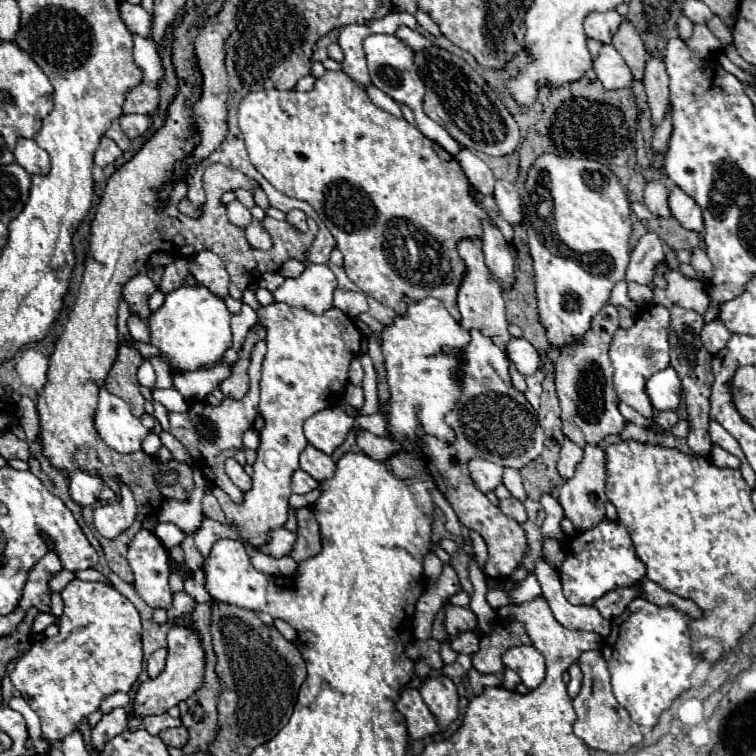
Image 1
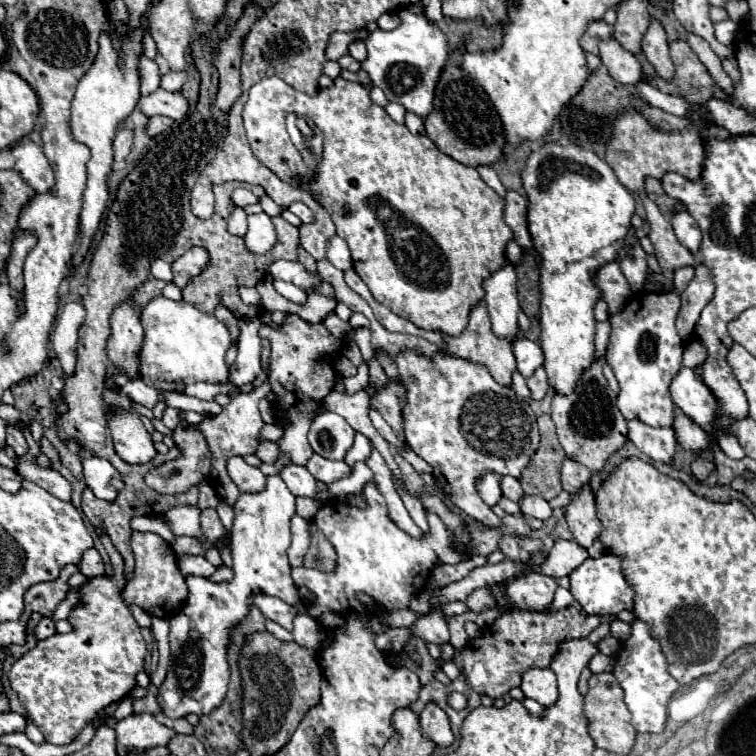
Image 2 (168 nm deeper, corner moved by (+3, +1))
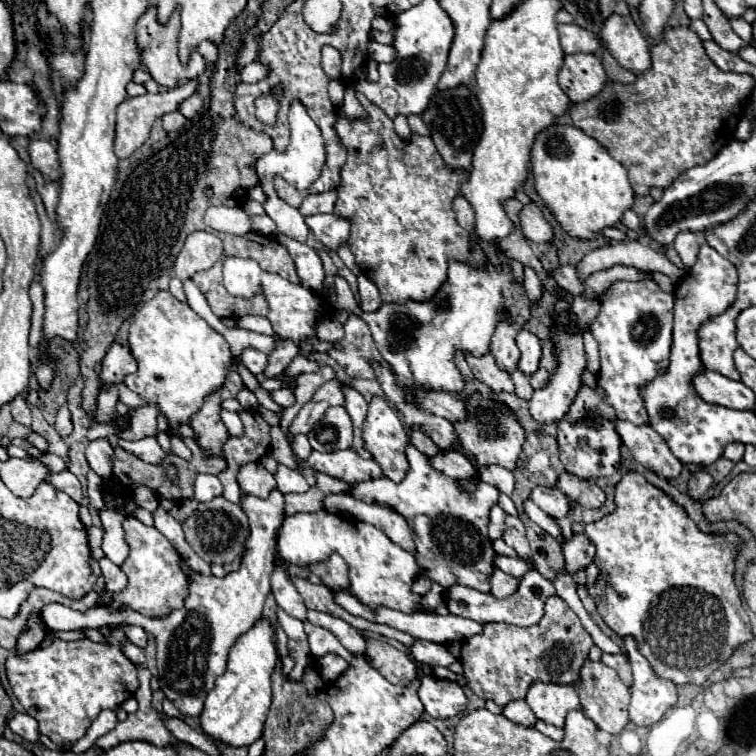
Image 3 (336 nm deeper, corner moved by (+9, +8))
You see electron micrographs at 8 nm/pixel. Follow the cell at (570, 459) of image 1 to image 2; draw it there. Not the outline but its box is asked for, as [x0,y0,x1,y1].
[561,458,591,494]

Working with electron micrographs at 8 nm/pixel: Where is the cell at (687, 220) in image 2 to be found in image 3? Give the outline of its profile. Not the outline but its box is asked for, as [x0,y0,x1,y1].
[673,233,701,269]

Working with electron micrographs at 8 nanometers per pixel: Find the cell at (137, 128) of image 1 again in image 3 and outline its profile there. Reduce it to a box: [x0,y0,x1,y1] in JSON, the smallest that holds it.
[163,111,187,131]

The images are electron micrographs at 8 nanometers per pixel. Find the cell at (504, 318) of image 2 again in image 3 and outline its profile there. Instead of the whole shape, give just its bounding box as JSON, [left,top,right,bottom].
[491,317,521,373]

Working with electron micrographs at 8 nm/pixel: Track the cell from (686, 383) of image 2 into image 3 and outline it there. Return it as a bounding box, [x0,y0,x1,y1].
[693,371,755,411]

